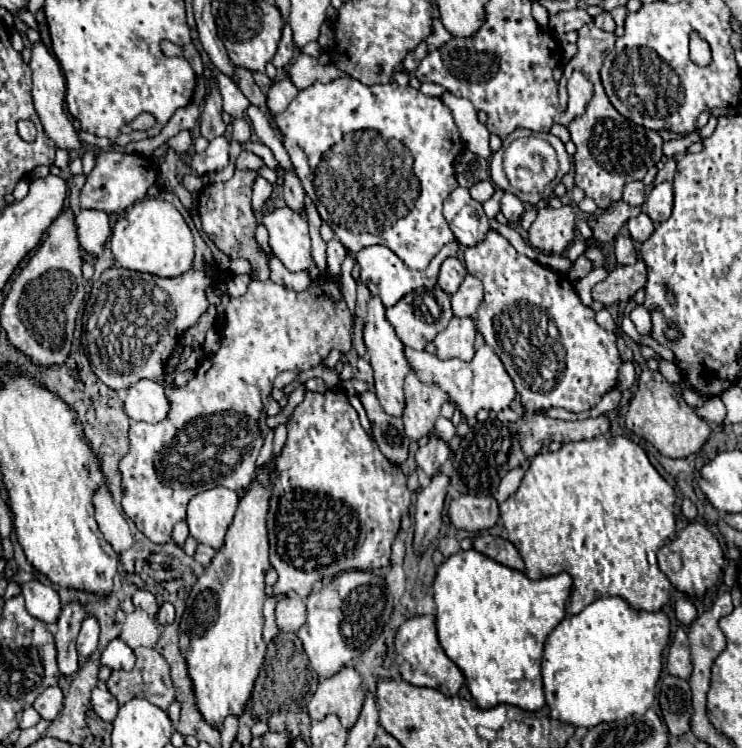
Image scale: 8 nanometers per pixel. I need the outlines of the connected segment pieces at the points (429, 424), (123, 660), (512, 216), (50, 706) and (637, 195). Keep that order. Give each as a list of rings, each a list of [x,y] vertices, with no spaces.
[[[414,371],[406,375],[404,395],[406,395],[406,407],[402,419],[404,419],[406,435],[412,441],[418,441],[420,437],[430,433],[436,419],[440,417],[440,407],[448,403],[450,397],[438,385],[434,383],[428,385],[420,381]]]
[[[114,639],[102,651],[100,663],[112,671],[130,671],[136,663],[136,657],[134,657],[134,651],[130,647],[126,647],[120,639]]]
[[[506,191],[504,197],[502,197],[502,201],[500,201],[500,213],[508,219],[510,225],[518,223],[520,215],[524,213],[524,203],[516,195],[512,195],[512,193]]]
[[[48,687],[44,689],[44,693],[40,693],[34,701],[34,709],[40,713],[42,719],[54,721],[58,717],[58,713],[62,711],[62,691],[60,687]]]
[[[630,181],[630,183],[626,183],[622,199],[628,205],[642,205],[644,199],[646,199],[646,195],[644,195],[644,183],[642,181]]]

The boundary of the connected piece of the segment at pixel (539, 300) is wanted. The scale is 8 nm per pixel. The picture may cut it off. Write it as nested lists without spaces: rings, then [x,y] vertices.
[[[488,231],[484,241],[472,247],[464,247],[464,265],[466,271],[480,279],[484,287],[484,301],[480,303],[476,315],[478,331],[504,363],[526,411],[546,411],[550,407],[562,407],[572,413],[584,413],[590,411],[602,399],[602,395],[616,385],[616,375],[622,365],[616,347],[616,335],[602,329],[594,321],[594,311],[582,305],[574,283],[566,275],[552,273],[550,269],[540,267],[528,257],[518,255],[508,239],[502,237],[498,231]]]

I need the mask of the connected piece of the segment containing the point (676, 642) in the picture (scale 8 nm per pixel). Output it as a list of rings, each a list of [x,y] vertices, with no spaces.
[[[682,627],[676,629],[674,639],[670,643],[670,653],[668,653],[668,671],[674,677],[688,679],[692,673],[692,663],[690,663],[690,649],[688,649],[688,637]]]

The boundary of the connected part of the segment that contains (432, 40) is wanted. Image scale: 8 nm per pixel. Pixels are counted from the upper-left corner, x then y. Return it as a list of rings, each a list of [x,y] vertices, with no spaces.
[[[434,19],[434,21],[432,21],[432,33],[430,33],[430,37],[426,37],[426,43],[428,43],[430,47],[442,47],[442,45],[446,45],[450,39],[452,39],[452,35],[444,29],[442,21],[440,21],[440,19]]]

